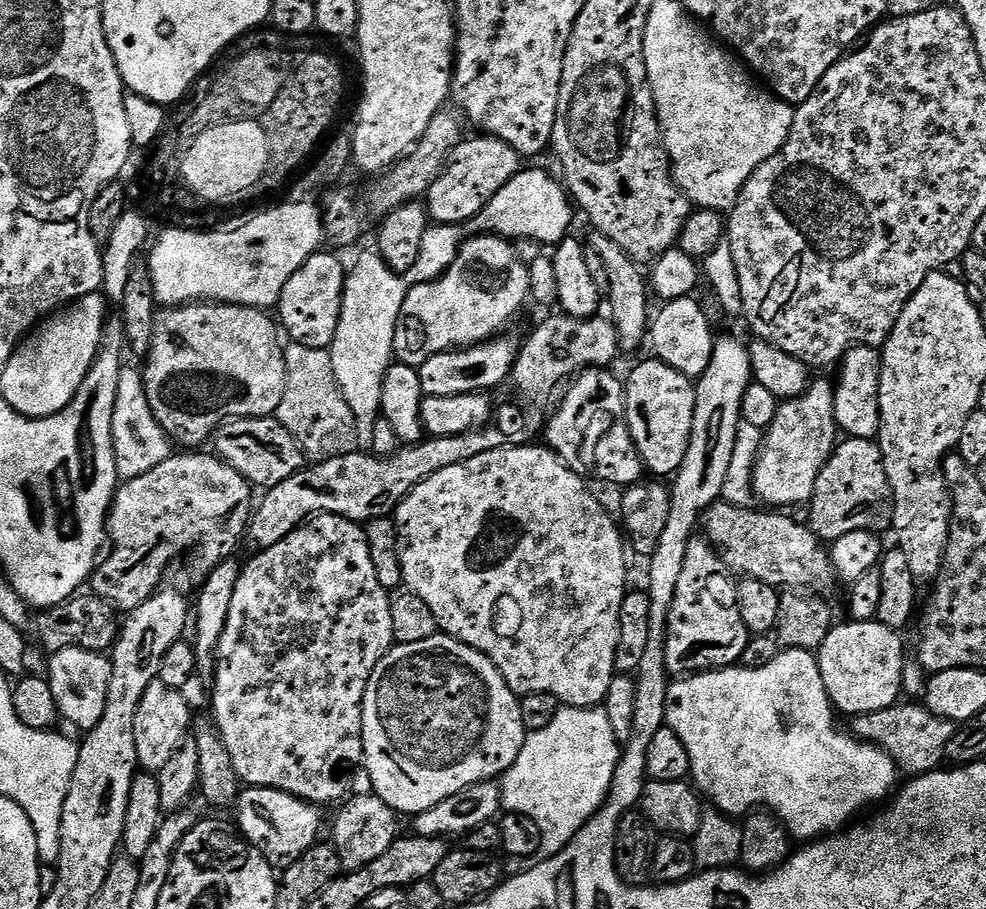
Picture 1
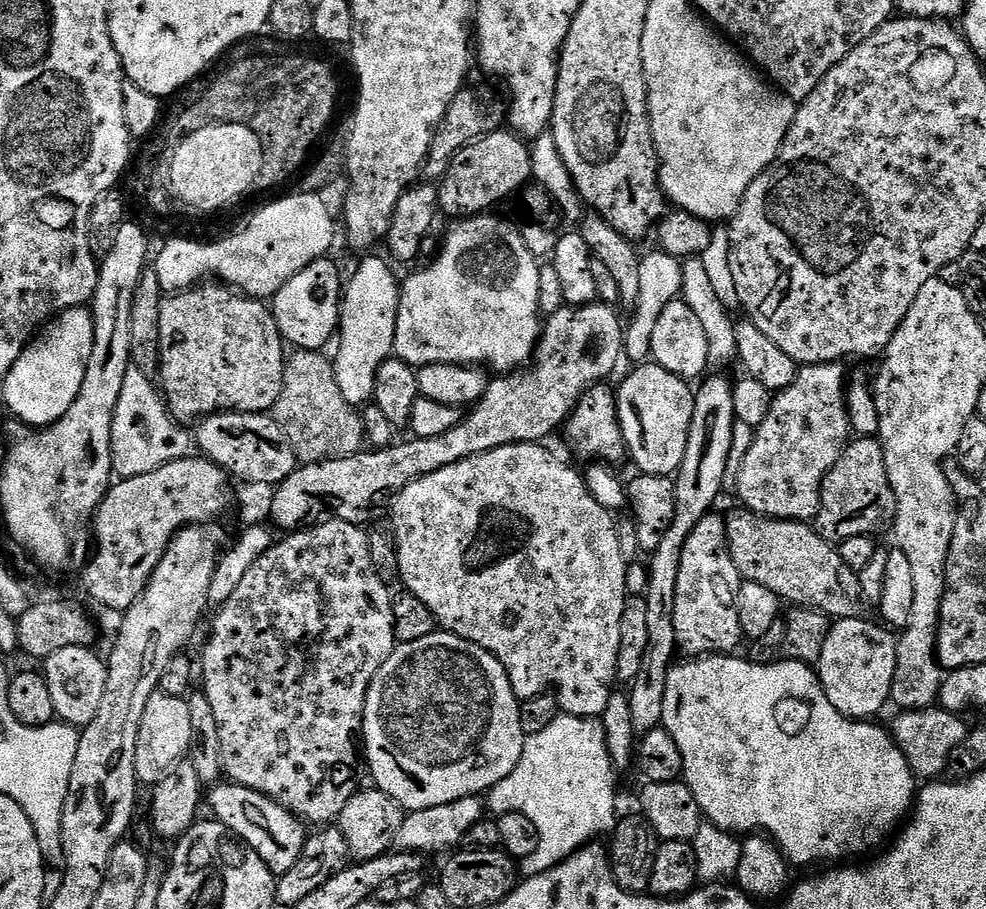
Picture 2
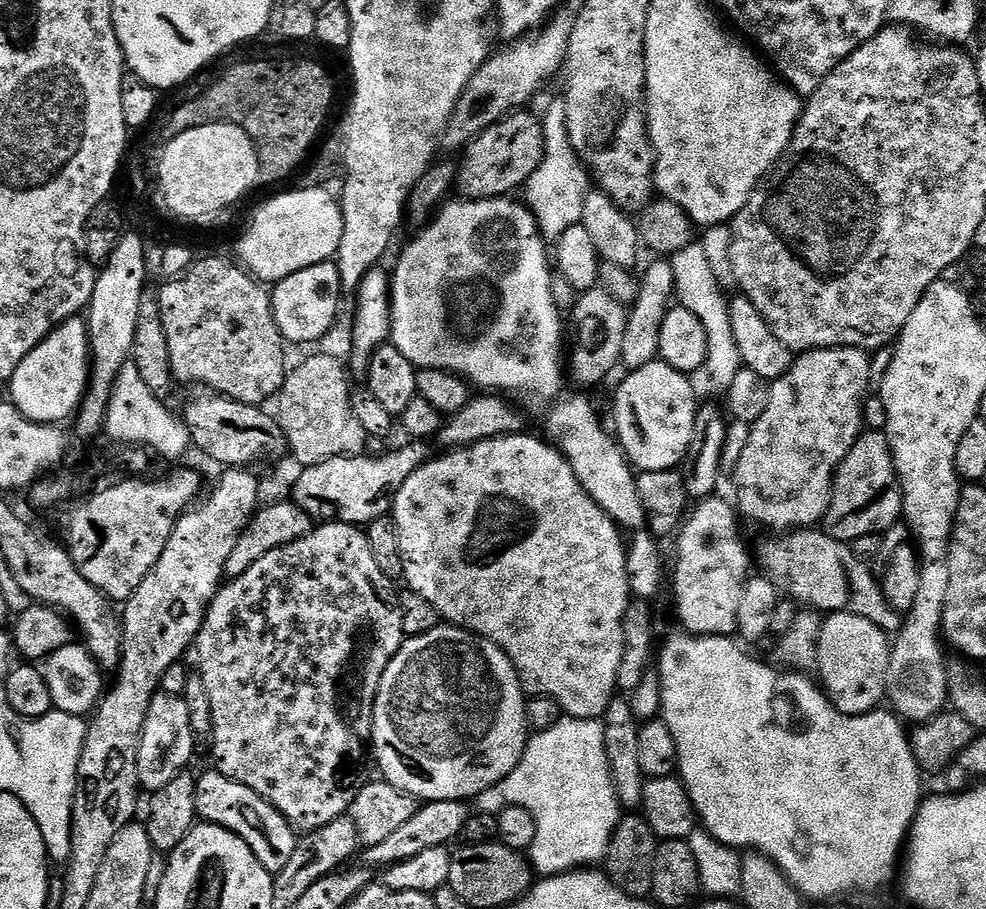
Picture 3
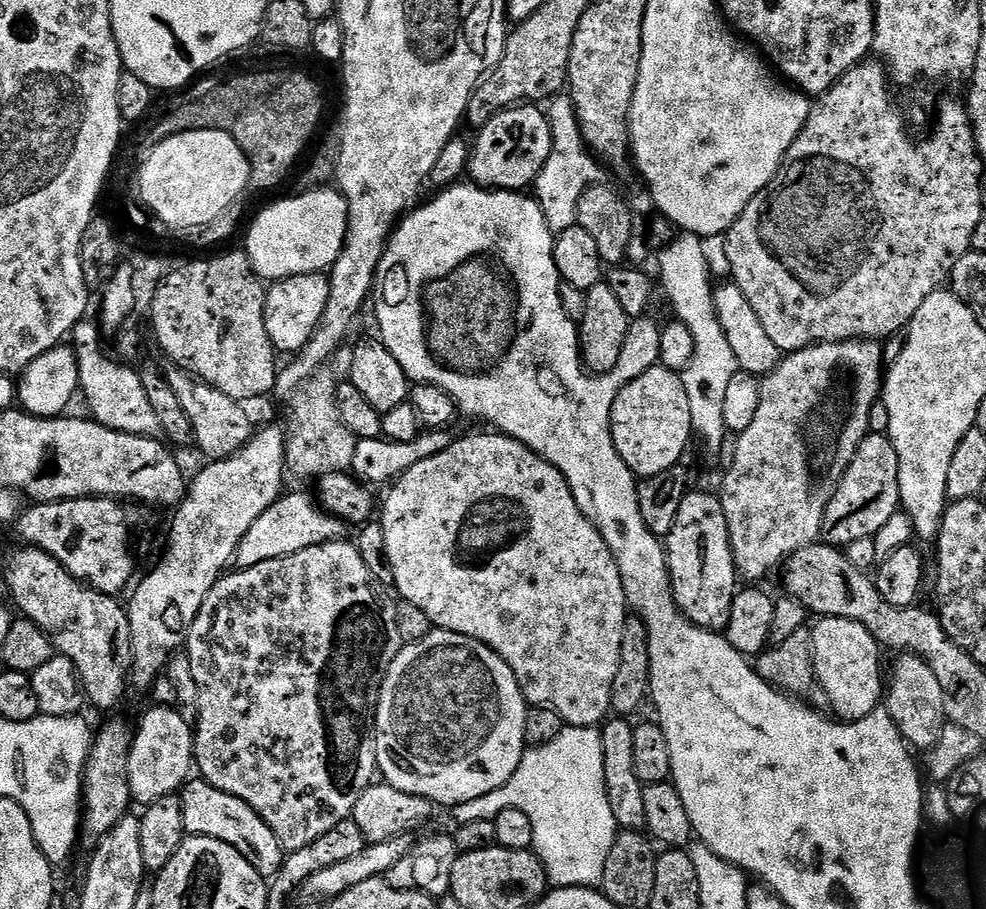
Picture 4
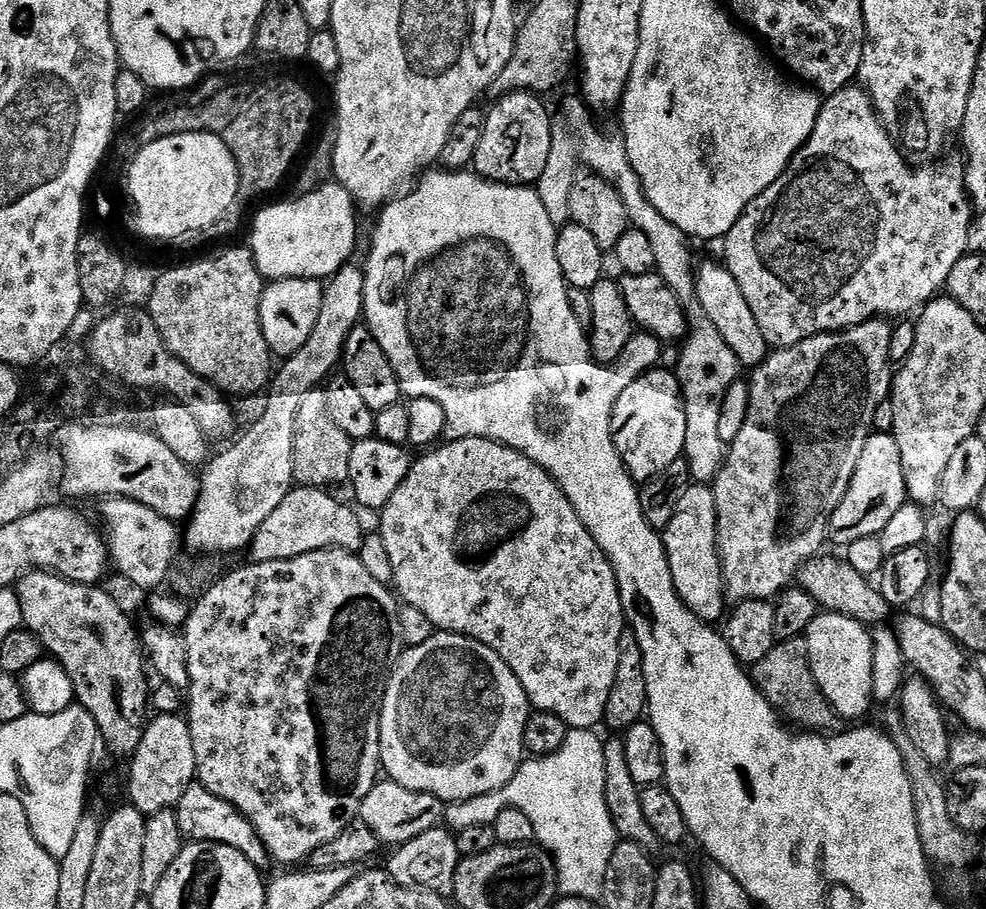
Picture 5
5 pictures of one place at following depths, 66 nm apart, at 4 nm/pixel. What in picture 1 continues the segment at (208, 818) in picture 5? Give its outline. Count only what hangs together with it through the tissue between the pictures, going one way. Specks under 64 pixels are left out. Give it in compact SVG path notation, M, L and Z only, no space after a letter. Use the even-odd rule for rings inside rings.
M245 787L235 805L235 812L236 820L240 823L239 835L260 849L269 861L291 862L317 843L321 809L317 805L309 804L307 800L299 800L289 792L277 788Z

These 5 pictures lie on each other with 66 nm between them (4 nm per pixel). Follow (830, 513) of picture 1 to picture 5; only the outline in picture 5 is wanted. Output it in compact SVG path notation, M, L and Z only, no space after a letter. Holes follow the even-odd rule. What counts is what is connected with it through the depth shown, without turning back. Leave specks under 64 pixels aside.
M873 431L866 446L862 446L858 470L854 470L854 478L850 478L850 486L828 523L828 540L847 546L858 539L879 537L880 532L886 530L890 518L894 518L894 514L898 514L909 500L902 450L898 448L895 436L891 432Z

